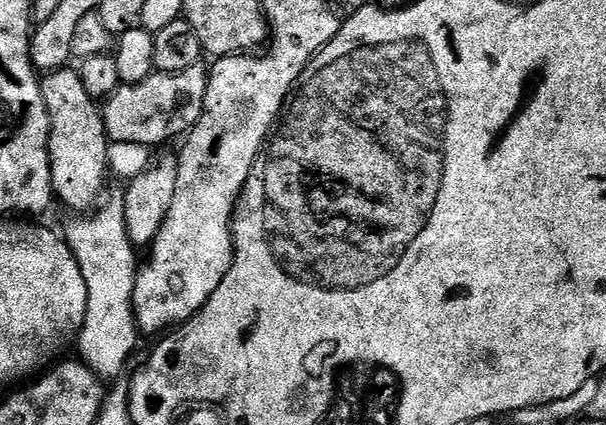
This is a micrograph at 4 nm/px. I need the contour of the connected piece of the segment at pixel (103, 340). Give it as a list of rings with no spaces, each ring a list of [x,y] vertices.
[[[106,200],[92,215],[81,215],[63,229],[69,250],[83,271],[87,283],[87,315],[79,334],[80,360],[92,366],[99,377],[117,377],[137,349],[139,330],[133,314],[133,291],[139,268],[135,246],[127,235],[123,219],[124,200]]]

